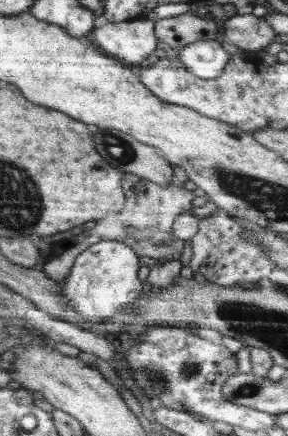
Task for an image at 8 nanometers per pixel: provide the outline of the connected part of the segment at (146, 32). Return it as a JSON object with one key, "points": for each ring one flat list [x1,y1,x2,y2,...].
{"points":[[146,17,121,23,100,21,91,32,99,49,137,69,157,49,153,25,155,21]]}

